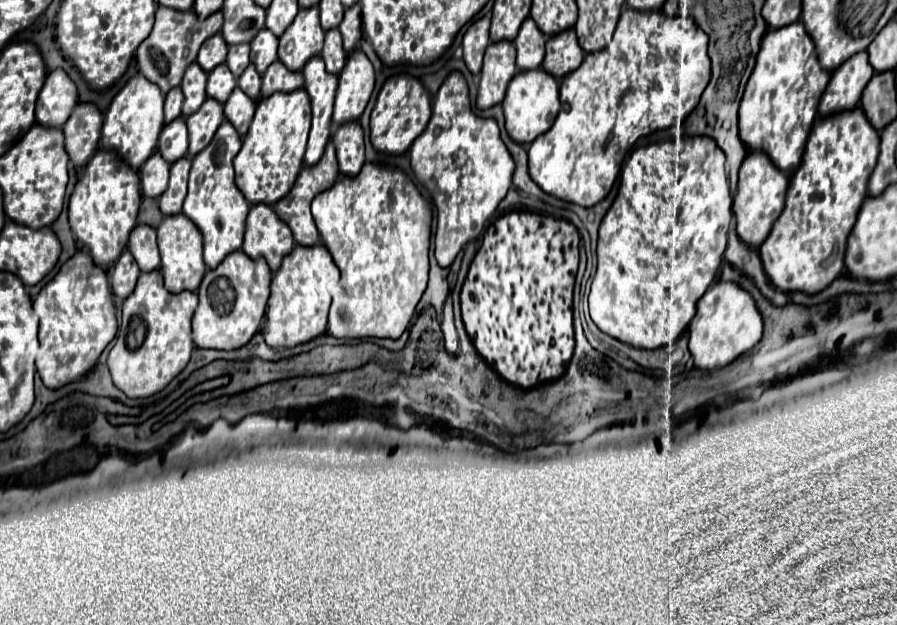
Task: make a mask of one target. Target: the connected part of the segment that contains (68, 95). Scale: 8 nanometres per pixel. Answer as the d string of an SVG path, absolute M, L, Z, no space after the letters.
M55 69L47 75L47 81L39 93L35 117L39 125L63 127L73 107L77 105L77 87L63 69Z

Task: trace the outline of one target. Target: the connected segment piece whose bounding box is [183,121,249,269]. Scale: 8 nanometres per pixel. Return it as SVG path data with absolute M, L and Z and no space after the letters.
M223 121L209 147L205 147L205 151L193 157L193 167L189 175L189 193L183 203L183 213L203 233L203 245L205 245L203 257L209 269L215 269L229 253L239 251L243 245L249 203L235 185L233 157L239 153L239 149L241 149L239 133L229 121Z

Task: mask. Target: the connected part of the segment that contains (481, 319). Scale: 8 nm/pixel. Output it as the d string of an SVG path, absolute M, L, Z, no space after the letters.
M513 211L487 229L469 267L461 289L467 335L487 365L521 389L559 379L573 356L573 287L579 241L575 225L565 219Z

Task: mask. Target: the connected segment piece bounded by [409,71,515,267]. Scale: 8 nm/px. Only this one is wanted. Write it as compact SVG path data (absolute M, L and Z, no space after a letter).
M453 71L441 85L427 129L409 149L415 177L425 185L437 207L435 257L441 267L449 267L463 245L477 239L485 223L511 187L515 163L499 137L495 119L481 119L469 107L469 89L459 71Z

